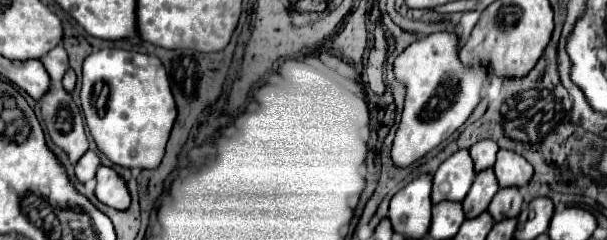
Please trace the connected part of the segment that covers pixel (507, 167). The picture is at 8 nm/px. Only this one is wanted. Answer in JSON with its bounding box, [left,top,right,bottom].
[493,149,533,187]

